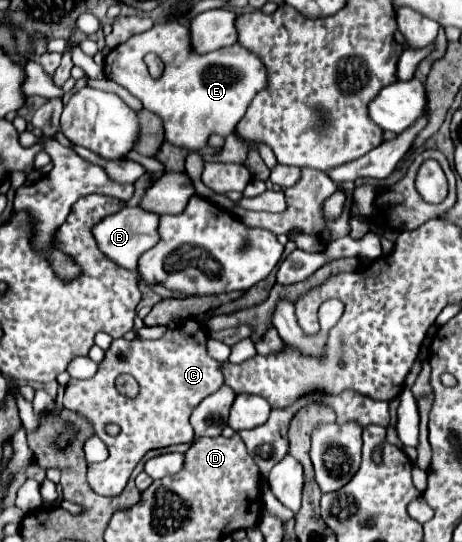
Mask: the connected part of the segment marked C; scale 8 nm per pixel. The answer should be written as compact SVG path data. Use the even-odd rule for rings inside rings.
M193 318L173 320L165 336L159 340L113 340L93 378L69 380L63 398L65 408L85 416L91 422L95 436L99 436L109 450L109 458L105 462L95 462L87 468L89 486L97 494L121 494L133 468L149 450L193 442L193 428L189 424L193 408L205 396L223 386L219 362L209 358L205 352L207 338L207 324ZM123 372L131 374L139 384L139 394L135 398L127 398L115 390L115 378ZM107 422L119 424L121 434L115 438L105 434Z

